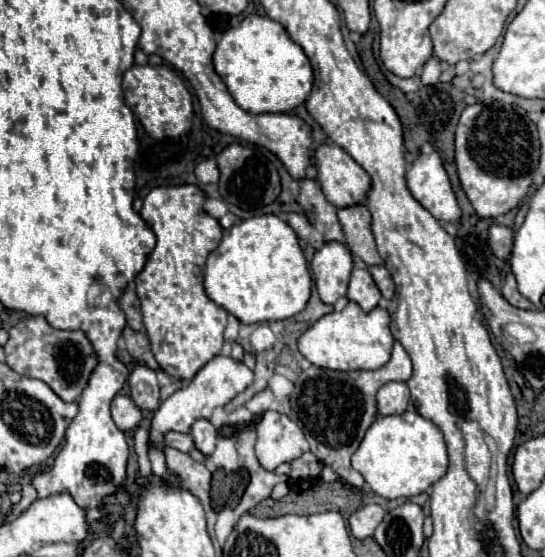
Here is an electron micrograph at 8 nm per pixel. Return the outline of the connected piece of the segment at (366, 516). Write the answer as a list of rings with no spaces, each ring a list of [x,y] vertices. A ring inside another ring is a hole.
[[[368,503],[362,509],[358,509],[356,513],[350,515],[348,523],[350,523],[350,531],[356,539],[366,539],[374,535],[374,529],[378,527],[378,523],[384,519],[384,509],[376,503]]]

